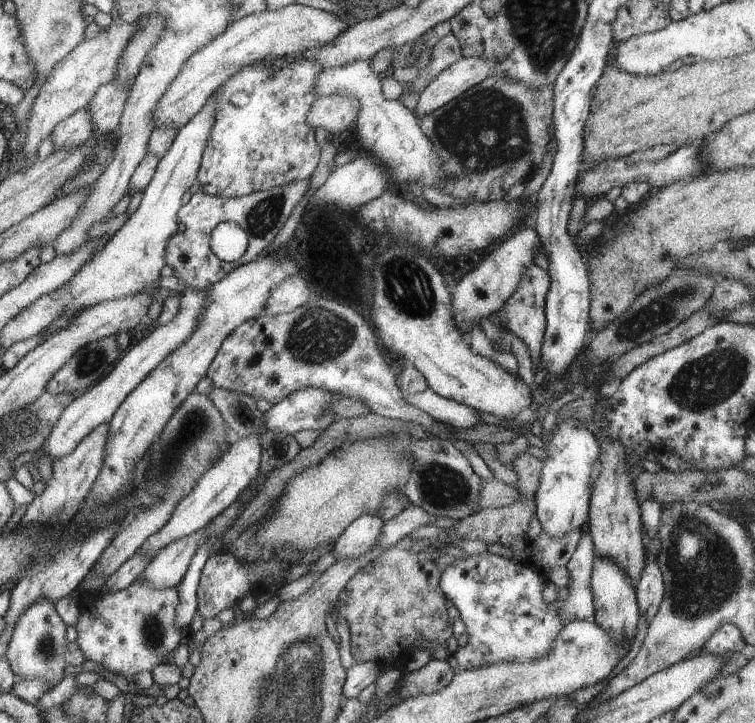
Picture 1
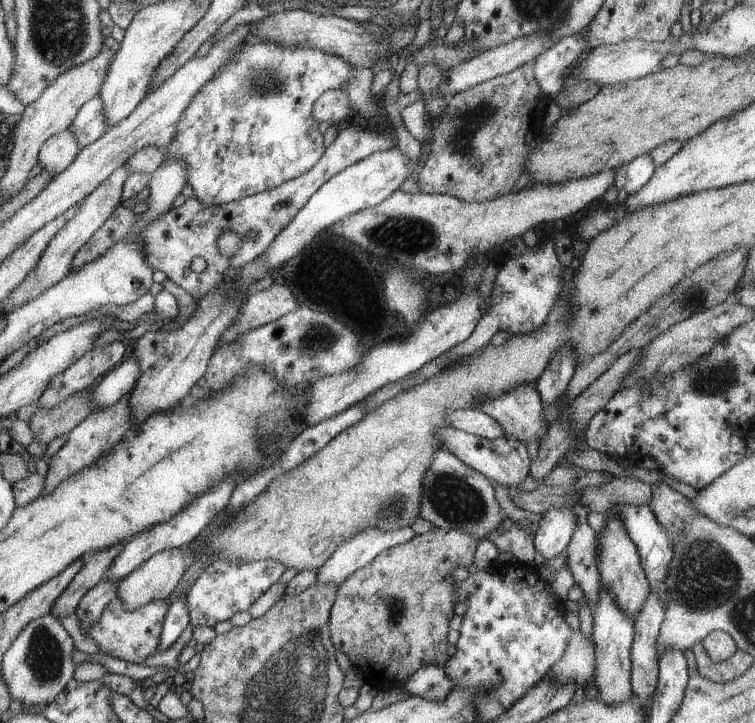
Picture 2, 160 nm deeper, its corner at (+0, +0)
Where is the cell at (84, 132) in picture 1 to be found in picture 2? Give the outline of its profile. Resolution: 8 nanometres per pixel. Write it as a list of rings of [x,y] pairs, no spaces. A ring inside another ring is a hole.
[[[67,129],[51,137],[42,146],[38,163],[43,170],[48,170],[50,178],[54,179],[72,165],[80,150],[82,146],[78,144],[76,136],[72,134],[72,130]]]

